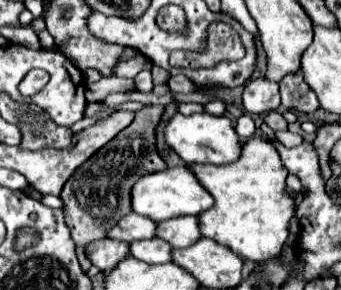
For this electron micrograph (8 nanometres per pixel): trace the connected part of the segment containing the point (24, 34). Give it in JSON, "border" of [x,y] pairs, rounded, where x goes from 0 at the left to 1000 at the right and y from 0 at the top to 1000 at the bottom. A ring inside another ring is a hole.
{"border":[[[82,90],[56,93],[56,152],[94,169],[114,169],[120,162],[111,121]]]}

